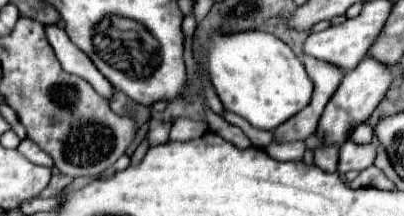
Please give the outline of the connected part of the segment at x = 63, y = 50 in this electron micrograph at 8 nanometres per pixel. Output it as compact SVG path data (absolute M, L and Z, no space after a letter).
M51 24L51 26L45 26L45 32L47 32L47 40L53 46L63 70L87 80L93 86L93 90L101 94L105 100L113 100L113 94L117 92L113 84L97 70L97 66L89 60L89 56L85 56L85 52L81 52L73 42L67 40L65 30Z

